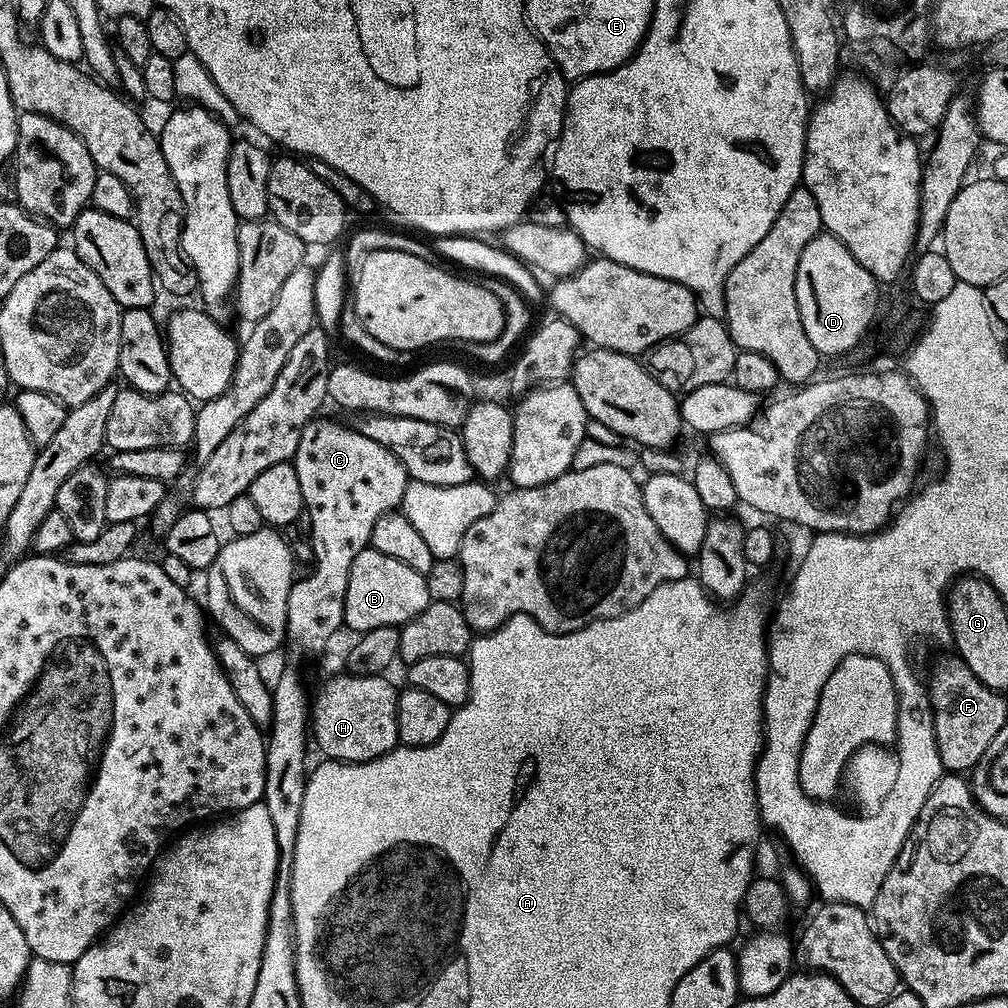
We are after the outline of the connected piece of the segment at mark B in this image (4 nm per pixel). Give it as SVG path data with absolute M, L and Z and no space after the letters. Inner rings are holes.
M371 546L363 548L354 558L354 566L350 566L350 578L346 586L346 598L344 599L343 627L349 628L352 634L378 630L378 626L403 626L412 620L430 603L428 599L428 587L422 574L418 570L410 570L406 562L398 558L390 558L390 554L382 554Z

